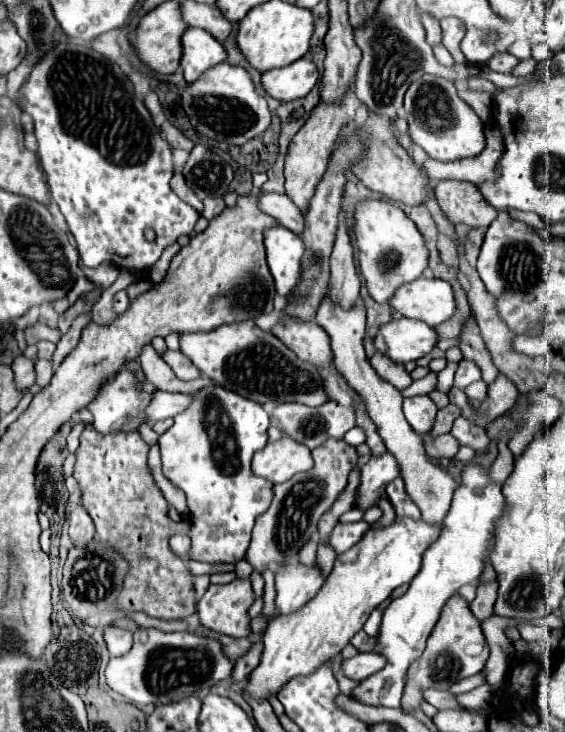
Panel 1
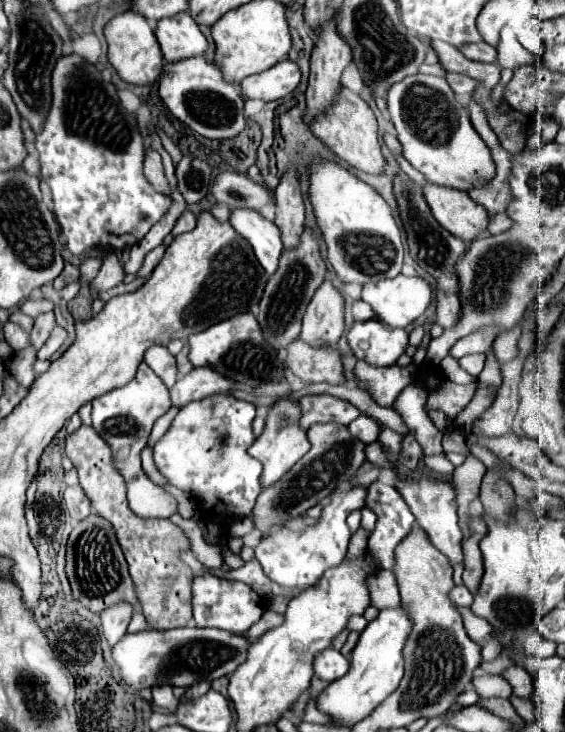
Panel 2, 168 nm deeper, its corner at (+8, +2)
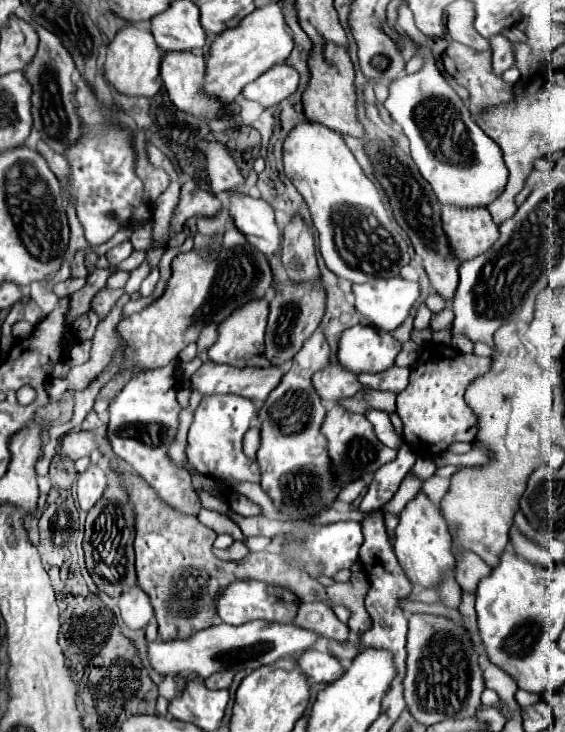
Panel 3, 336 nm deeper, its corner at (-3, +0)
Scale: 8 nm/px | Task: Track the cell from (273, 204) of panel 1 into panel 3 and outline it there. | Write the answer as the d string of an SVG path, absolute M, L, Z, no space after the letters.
M200 142L198 150L206 154L206 172L210 176L210 188L218 196L220 192L236 190L236 186L242 186L246 180L238 172L238 166L234 164L228 150L218 142Z

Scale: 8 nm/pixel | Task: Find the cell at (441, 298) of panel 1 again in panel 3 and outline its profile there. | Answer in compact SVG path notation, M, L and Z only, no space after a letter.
M400 276L354 284L356 310L362 312L378 330L394 332L410 316L414 304L420 298L420 284L404 280Z

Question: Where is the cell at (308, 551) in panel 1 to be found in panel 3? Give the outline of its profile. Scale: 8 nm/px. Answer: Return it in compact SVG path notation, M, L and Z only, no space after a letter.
M358 478L358 480L353 480L344 486L346 488L343 488L338 493L336 500L347 501L348 503L352 503L365 487L365 482L364 480L362 480L362 478Z

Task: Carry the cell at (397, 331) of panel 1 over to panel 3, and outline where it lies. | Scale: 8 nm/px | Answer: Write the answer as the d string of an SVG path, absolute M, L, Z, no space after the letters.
M356 324L342 332L338 360L354 374L376 374L388 370L396 362L400 350L402 342L398 342L390 332L376 330L374 326Z

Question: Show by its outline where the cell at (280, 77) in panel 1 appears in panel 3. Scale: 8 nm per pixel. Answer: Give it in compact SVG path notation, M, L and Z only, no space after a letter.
M280 64L274 66L272 70L264 72L264 76L260 76L256 82L248 84L242 94L248 100L256 100L262 106L276 106L282 100L286 100L288 96L292 96L298 90L300 84L300 74L288 66L288 64Z

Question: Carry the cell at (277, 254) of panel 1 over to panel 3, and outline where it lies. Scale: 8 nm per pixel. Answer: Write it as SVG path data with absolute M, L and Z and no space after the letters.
M230 192L230 216L254 248L266 258L278 256L282 248L282 232L276 226L274 210L268 202Z

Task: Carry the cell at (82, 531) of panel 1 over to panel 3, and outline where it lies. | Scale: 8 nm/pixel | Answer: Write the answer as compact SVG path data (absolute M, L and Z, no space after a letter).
M90 464L90 468L78 476L76 494L80 508L88 512L100 500L100 494L104 494L104 490L106 490L106 472L100 466Z

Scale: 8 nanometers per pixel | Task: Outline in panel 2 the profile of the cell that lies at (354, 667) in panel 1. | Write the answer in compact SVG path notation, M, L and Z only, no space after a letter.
M325 648L321 654L317 654L317 658L313 662L315 676L321 680L327 680L327 682L345 676L347 670L349 670L349 660L333 648Z

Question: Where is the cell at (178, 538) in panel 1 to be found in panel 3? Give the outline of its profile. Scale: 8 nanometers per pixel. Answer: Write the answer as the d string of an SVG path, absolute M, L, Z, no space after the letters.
M254 536L254 538L246 538L244 544L250 548L250 552L262 552L268 548L270 540L268 538L262 538L262 536Z

